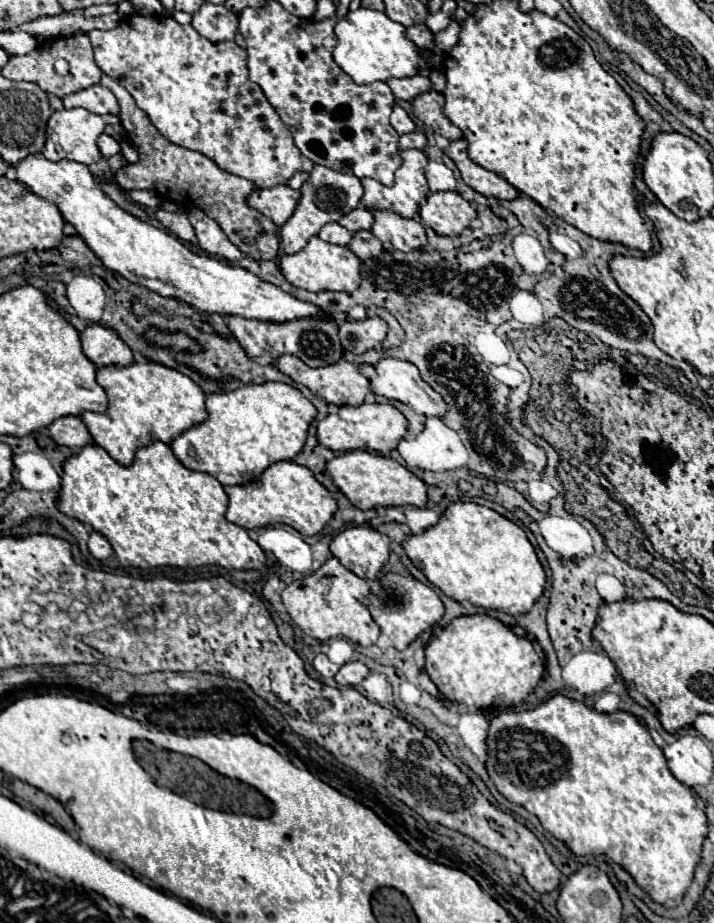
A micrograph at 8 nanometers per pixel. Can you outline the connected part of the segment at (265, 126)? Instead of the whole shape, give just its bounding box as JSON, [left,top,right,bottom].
[90,14,312,188]

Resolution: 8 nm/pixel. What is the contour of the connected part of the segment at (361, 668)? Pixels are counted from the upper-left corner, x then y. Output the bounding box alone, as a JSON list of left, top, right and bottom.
[334,662,368,686]

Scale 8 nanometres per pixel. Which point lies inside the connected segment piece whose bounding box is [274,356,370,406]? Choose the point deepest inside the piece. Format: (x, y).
(340, 383)

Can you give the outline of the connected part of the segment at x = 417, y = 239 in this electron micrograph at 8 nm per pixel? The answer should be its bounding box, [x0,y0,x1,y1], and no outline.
[370,210,426,252]

